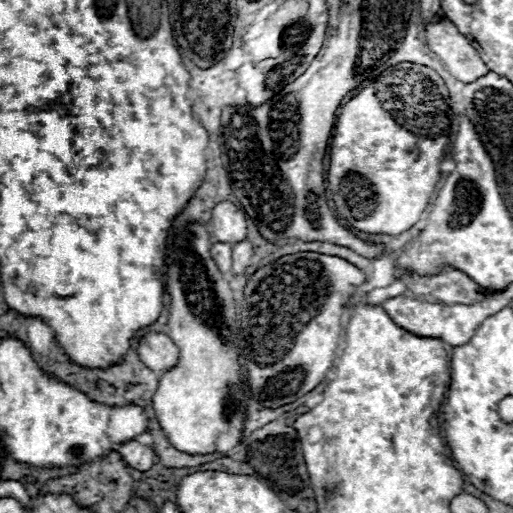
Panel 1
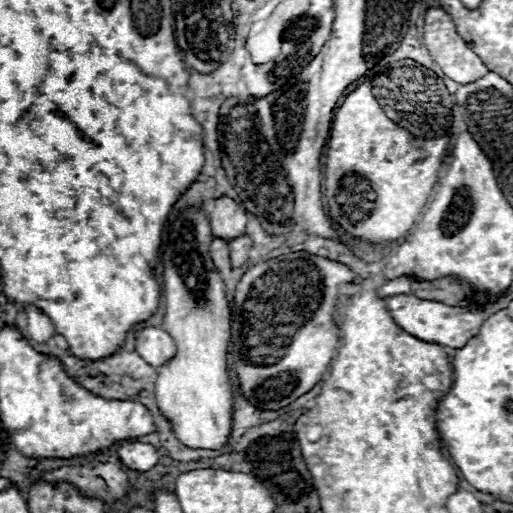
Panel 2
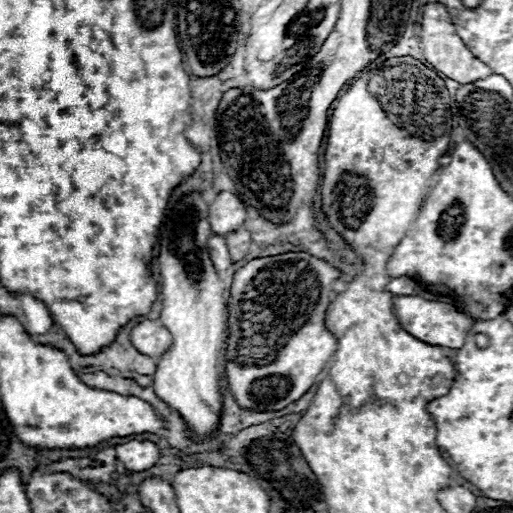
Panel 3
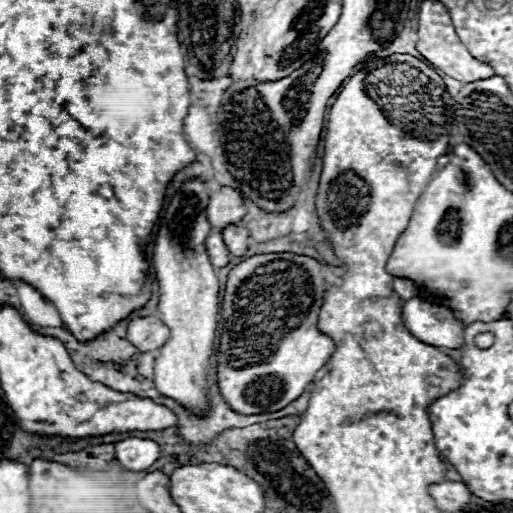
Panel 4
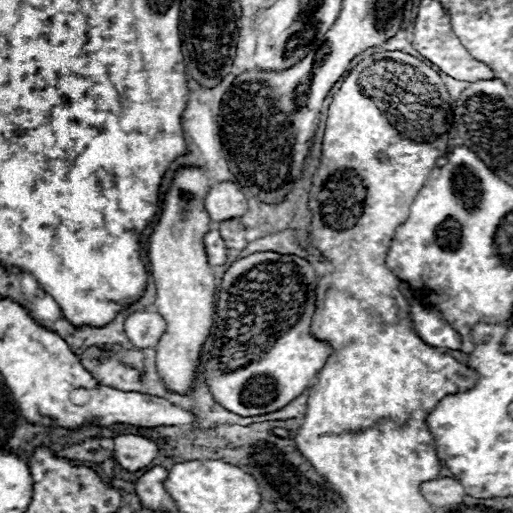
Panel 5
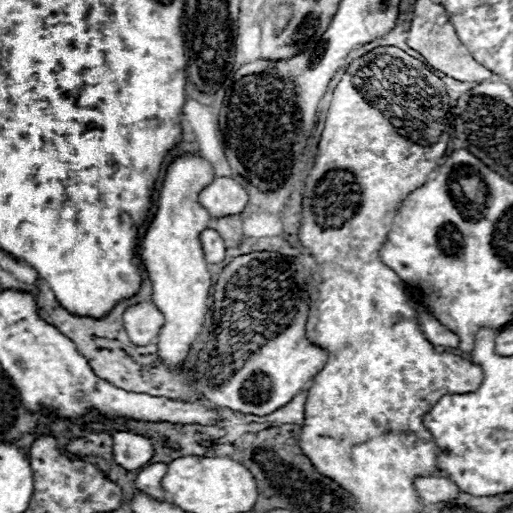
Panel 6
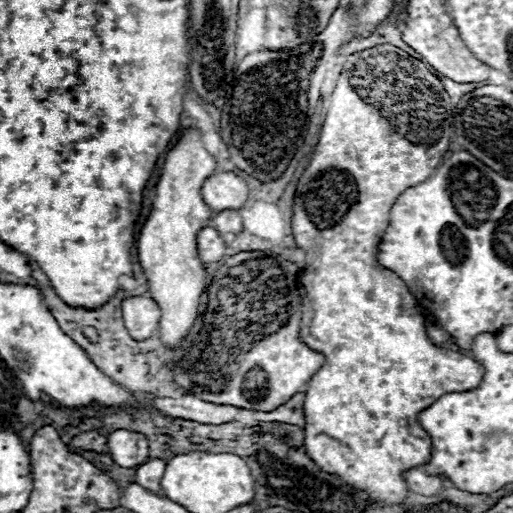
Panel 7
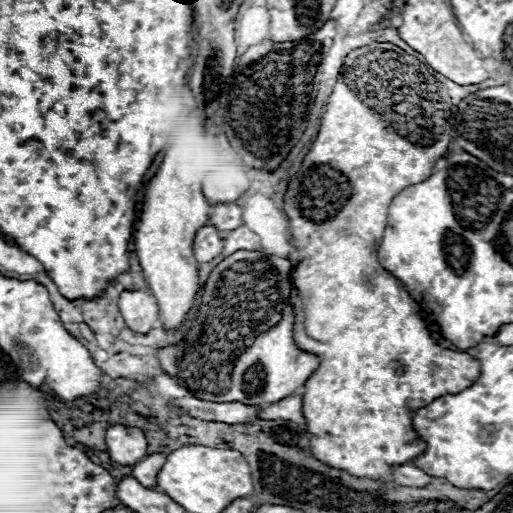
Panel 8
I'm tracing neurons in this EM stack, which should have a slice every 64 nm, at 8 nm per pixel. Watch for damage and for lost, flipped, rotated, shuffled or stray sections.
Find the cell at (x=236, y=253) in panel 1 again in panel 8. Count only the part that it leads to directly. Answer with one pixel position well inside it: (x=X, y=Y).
(x=227, y=217)

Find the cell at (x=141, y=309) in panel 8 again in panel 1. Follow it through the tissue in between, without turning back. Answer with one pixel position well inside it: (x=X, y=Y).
(x=156, y=351)

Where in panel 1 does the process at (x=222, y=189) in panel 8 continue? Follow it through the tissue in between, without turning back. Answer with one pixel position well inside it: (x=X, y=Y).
(x=228, y=223)

